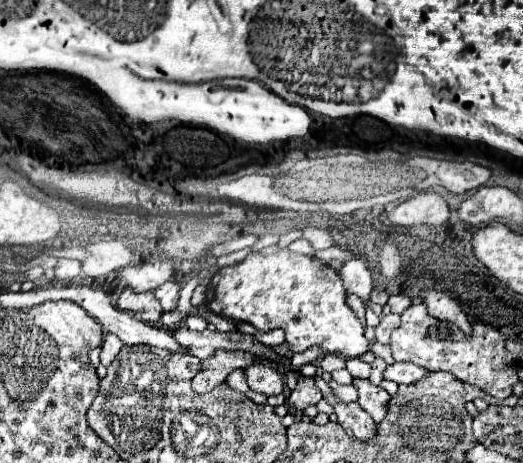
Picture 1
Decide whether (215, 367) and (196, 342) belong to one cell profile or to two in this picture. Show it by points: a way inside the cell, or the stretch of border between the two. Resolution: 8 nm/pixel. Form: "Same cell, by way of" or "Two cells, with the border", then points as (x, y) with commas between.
Two cells, with the border (200, 360), (211, 358), (216, 352), (218, 352), (218, 350), (248, 351), (254, 353), (254, 356), (258, 358)

